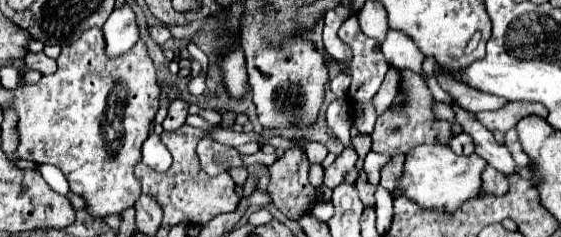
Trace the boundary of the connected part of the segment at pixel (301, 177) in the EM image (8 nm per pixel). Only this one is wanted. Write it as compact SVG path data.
M294 138L292 140L294 146L288 148L280 160L276 160L272 166L270 166L270 186L268 186L268 192L272 196L272 202L274 206L286 214L288 218L296 220L298 216L310 212L316 204L316 190L314 186L310 186L308 182L308 156L306 156L306 144L310 142L308 138Z

